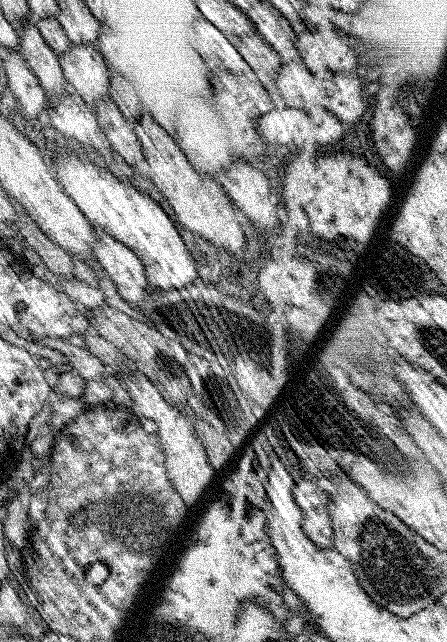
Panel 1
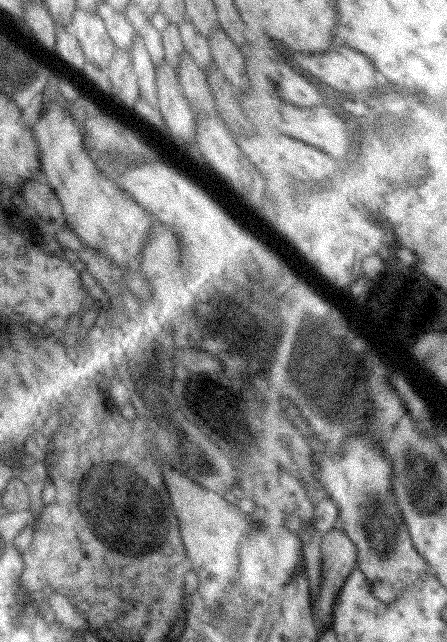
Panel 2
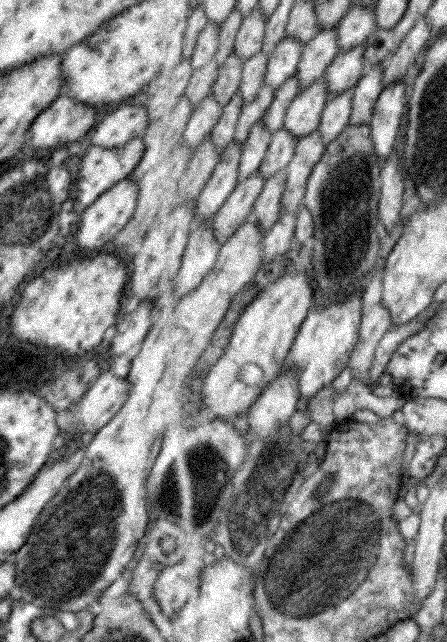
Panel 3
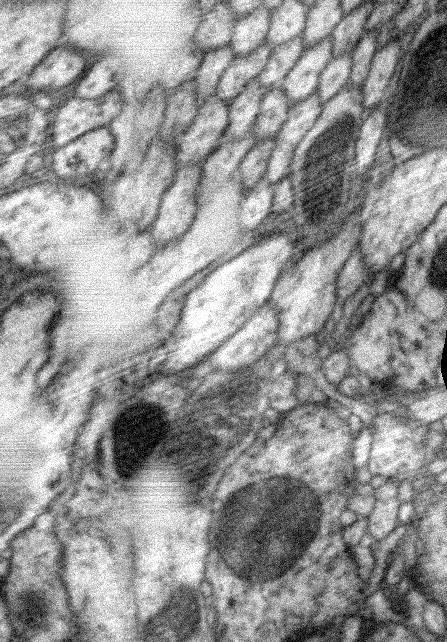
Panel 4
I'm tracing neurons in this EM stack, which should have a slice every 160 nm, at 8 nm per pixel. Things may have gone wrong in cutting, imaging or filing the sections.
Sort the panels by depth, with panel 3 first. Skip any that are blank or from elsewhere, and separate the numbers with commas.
3, 4, 2, 1

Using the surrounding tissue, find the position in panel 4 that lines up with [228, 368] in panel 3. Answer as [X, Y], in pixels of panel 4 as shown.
[157, 349]

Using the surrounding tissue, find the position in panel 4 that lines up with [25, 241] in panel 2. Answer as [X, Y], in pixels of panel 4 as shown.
[384, 290]

